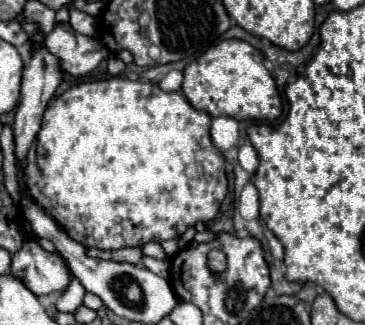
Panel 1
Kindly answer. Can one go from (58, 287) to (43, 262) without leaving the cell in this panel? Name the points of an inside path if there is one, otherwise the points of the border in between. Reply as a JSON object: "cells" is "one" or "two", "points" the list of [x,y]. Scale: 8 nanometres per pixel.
{"cells":"one","points":[[50,274]]}

